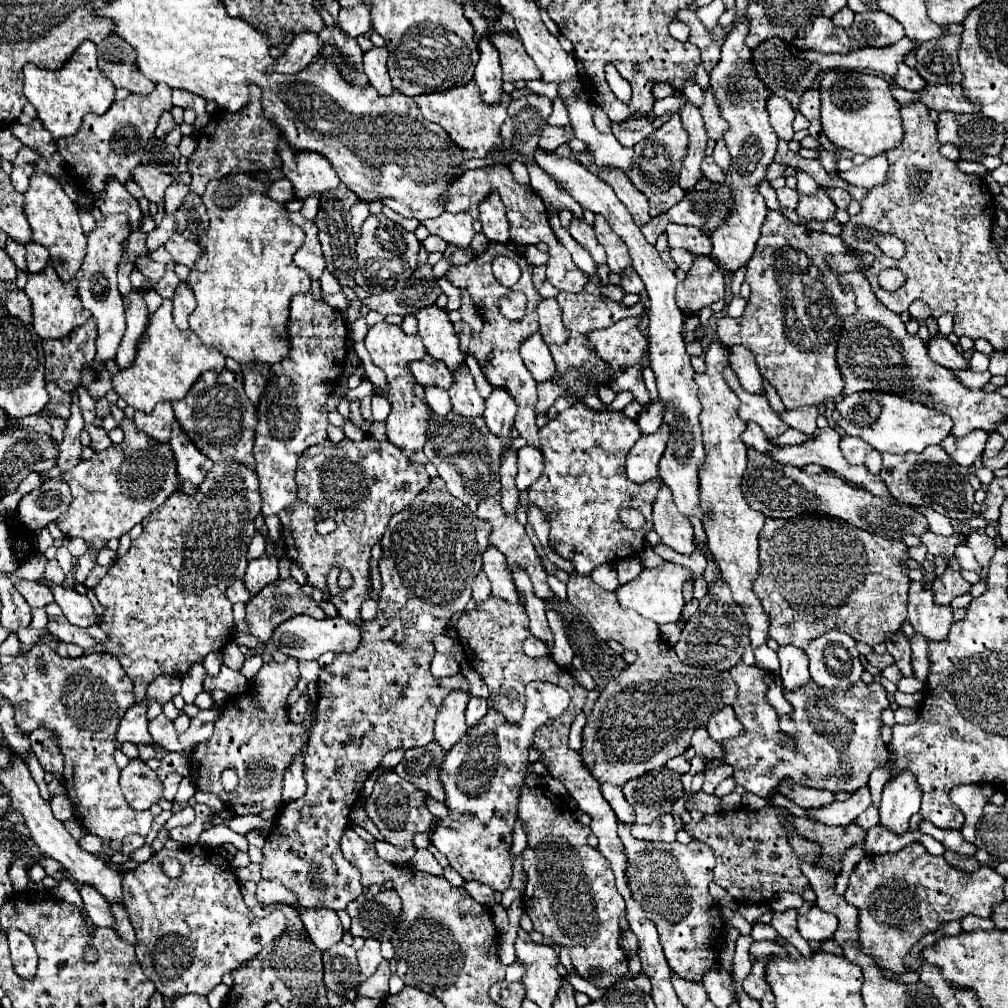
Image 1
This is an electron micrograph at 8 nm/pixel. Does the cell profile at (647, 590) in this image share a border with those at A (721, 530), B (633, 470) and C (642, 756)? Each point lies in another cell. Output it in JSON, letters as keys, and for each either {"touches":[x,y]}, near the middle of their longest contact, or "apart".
{"A":"apart","B":"apart","C":{"touches":[634,610]}}

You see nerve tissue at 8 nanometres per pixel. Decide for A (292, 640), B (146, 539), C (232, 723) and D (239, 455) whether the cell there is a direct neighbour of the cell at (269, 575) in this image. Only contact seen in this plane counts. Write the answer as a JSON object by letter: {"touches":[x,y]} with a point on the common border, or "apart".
{"A":"apart","B":{"touches":[245,570]},"C":"apart","D":"apart"}

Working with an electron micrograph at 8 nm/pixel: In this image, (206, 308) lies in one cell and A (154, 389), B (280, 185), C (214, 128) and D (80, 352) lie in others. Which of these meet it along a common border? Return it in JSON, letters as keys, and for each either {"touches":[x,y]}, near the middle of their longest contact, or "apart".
{"A":{"touches":[206,345]},"B":{"touches":[272,197]},"C":{"touches":[222,177]},"D":"apart"}

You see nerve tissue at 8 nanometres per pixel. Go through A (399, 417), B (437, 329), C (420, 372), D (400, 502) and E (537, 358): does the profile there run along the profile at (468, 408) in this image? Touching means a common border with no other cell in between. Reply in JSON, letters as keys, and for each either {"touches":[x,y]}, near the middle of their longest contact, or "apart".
{"A":"apart","B":{"touches":[458,365]},"C":{"touches":[452,379]},"D":"apart","E":"apart"}

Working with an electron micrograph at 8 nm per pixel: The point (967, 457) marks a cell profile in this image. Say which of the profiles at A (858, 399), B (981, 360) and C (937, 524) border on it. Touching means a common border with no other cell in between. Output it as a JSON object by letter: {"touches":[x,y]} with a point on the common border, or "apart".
{"A":{"touches":[943,438]},"B":"apart","C":"apart"}

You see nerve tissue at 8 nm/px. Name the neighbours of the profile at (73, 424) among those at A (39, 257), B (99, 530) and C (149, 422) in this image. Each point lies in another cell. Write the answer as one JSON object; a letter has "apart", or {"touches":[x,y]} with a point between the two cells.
{"A":"apart","B":{"touches":[74,467]},"C":"apart"}

